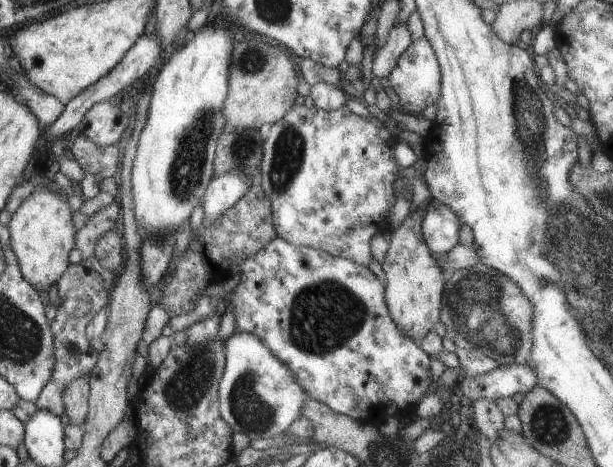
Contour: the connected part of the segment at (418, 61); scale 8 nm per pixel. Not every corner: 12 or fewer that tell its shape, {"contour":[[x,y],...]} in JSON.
{"contour":[[424,36],[387,77],[399,110],[421,114],[439,98],[439,63]]}

